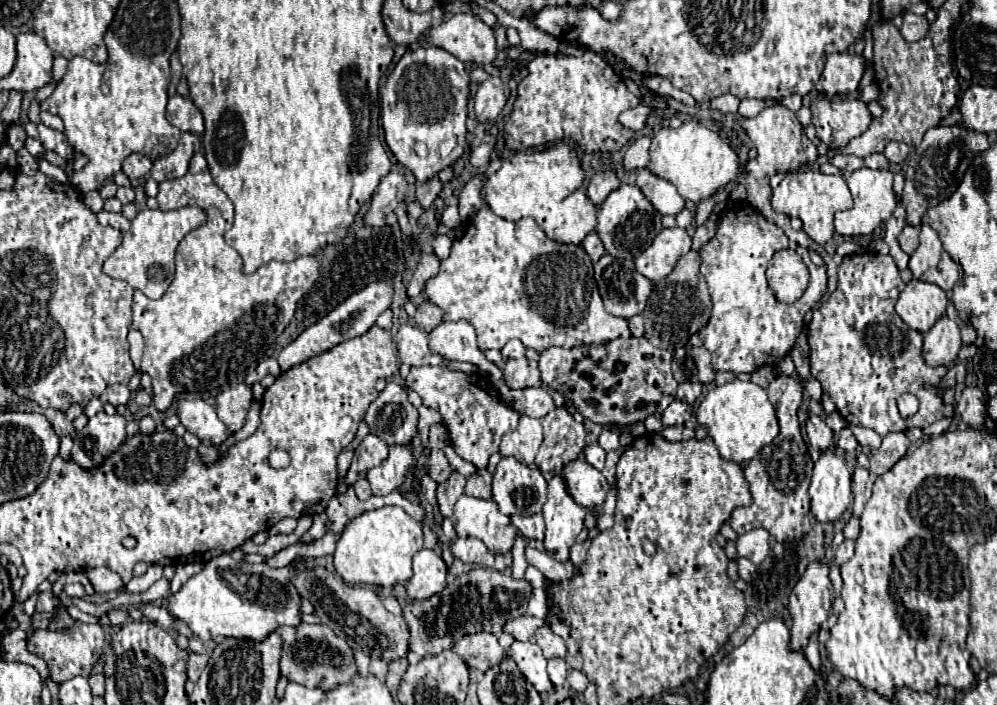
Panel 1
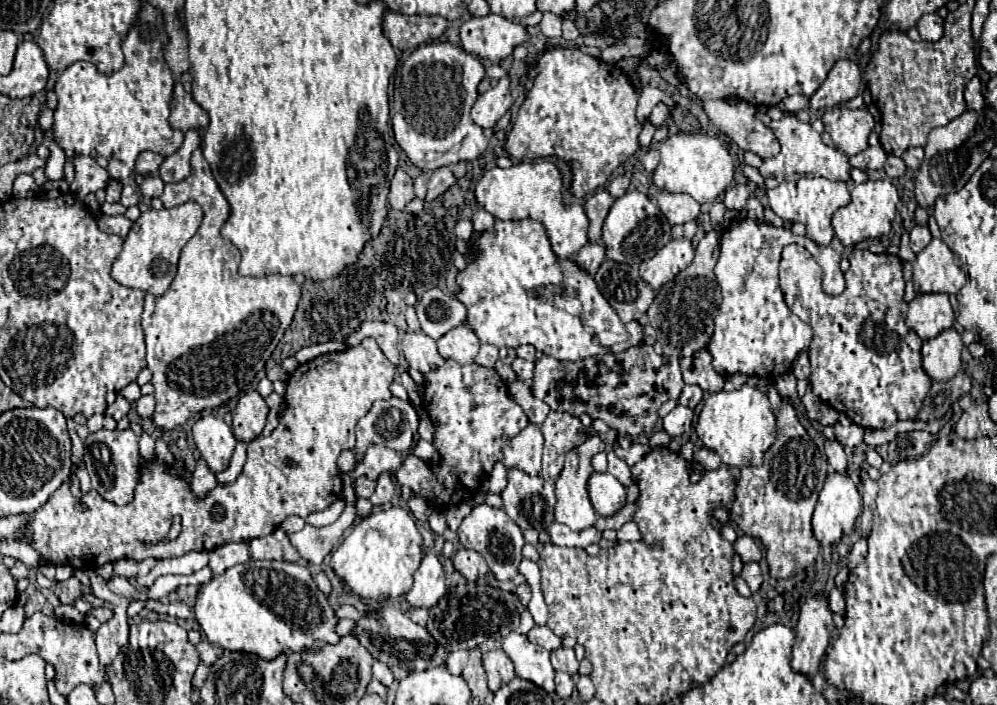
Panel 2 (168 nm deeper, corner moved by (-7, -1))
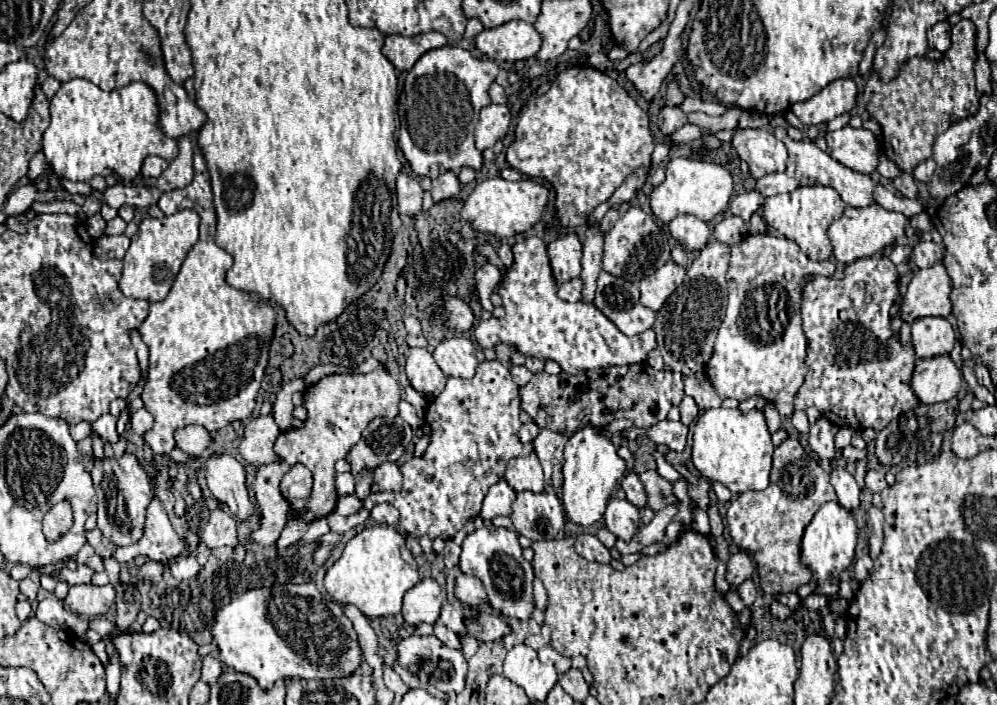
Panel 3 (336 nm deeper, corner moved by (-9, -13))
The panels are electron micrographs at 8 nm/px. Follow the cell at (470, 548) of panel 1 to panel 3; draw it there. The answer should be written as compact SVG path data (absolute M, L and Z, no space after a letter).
M459 574L457 576L457 586L455 586L455 596L465 604L465 606L479 606L487 602L485 588L477 576L469 574Z

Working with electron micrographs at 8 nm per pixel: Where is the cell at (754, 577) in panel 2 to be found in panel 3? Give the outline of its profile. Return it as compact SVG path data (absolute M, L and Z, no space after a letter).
M745 580L745 582L737 588L737 592L739 592L741 600L743 600L747 606L751 606L751 604L755 602L755 598L757 598L757 586L755 586L753 580Z

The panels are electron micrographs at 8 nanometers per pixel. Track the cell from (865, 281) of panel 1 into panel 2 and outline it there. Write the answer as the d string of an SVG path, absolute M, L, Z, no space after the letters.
M789 244L779 264L779 284L791 312L815 332L809 346L813 394L863 428L889 428L897 420L915 418L931 388L921 366L923 342L905 324L901 260L855 248L849 262L843 294L829 296L821 288L823 272L813 256L803 246Z

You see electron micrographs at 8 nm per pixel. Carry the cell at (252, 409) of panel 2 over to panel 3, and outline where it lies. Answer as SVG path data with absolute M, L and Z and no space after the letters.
M257 416L245 426L243 440L239 444L239 454L253 466L271 464L275 460L273 444L281 430L277 428L273 416Z

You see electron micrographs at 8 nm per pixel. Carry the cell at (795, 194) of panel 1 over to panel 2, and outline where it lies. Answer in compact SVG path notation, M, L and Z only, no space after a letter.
M799 178L797 182L783 182L773 190L767 190L767 206L785 222L801 222L807 228L807 238L819 246L829 246L833 240L831 216L837 208L849 204L851 196L845 182L833 182L827 178Z

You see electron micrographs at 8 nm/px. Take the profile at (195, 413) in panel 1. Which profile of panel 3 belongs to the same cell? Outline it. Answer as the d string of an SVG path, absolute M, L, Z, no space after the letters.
M213 454L205 462L205 480L211 494L237 518L247 518L253 504L247 496L245 468L229 454Z

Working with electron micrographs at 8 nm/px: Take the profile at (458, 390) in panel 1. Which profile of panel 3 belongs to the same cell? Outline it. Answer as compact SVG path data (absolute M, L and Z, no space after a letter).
M485 360L479 364L475 376L471 380L465 378L447 378L445 390L431 400L425 420L431 426L431 442L427 446L425 456L421 458L411 458L409 462L403 464L403 488L401 492L377 492L371 494L363 502L363 510L353 514L353 516L339 516L337 512L331 512L327 516L329 528L333 532L349 532L351 528L359 526L365 522L369 516L373 504L379 502L389 502L399 510L399 524L407 530L407 534L421 538L427 534L431 540L441 536L441 538L453 538L455 532L463 528L463 524L481 512L481 502L489 490L491 484L499 482L505 476L505 464L511 458L517 456L527 456L533 450L533 444L523 444L517 438L517 430L521 428L519 420L519 408L521 408L521 398L519 398L519 388L511 378L509 368L505 368L497 360Z

